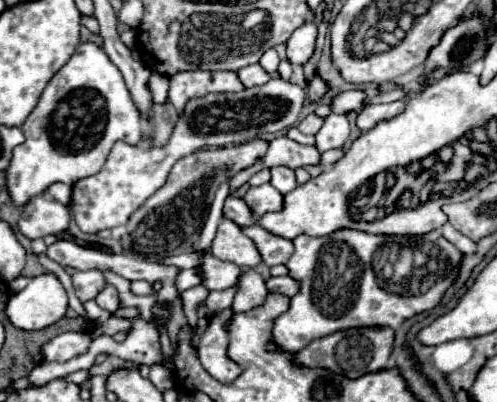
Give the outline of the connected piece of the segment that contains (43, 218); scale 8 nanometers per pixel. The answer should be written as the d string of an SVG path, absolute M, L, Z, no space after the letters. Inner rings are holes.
M37 196L23 208L17 226L23 236L35 240L47 234L65 232L69 226L69 218L69 208L65 204L47 196Z

